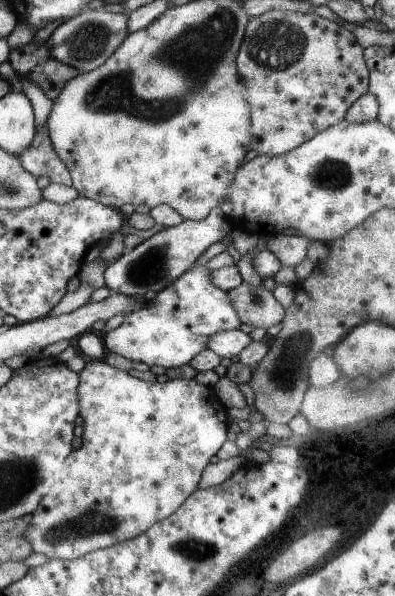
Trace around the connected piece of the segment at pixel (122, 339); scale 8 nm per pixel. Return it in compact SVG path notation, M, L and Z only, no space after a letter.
M197 263L178 280L160 292L149 296L146 307L124 316L114 330L101 334L107 352L148 366L162 367L165 371L180 368L206 349L207 337L222 330L238 330L241 321L227 298L226 292L211 284L209 271Z

